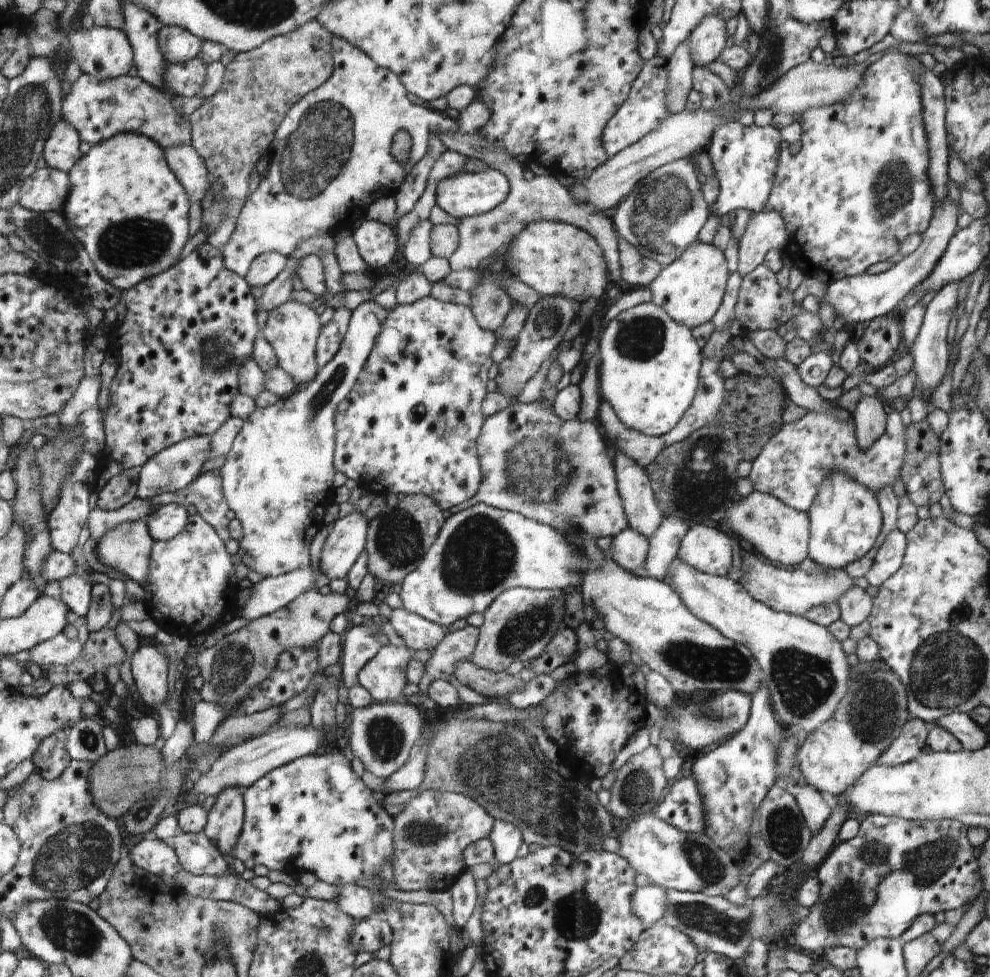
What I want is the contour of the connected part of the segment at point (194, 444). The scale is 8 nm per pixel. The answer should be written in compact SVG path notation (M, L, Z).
M214 434L208 436L194 436L184 439L182 442L170 446L166 450L152 457L152 460L145 464L140 472L140 484L138 497L140 499L151 499L167 492L184 490L194 484L200 475L204 473L206 462L212 458L212 443Z

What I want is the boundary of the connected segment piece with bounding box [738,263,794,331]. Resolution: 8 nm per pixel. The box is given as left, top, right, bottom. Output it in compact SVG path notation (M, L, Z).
M760 264L750 274L742 276L738 296L756 296L756 318L760 320L759 330L778 331L784 323L794 318L793 292L778 284L776 274Z

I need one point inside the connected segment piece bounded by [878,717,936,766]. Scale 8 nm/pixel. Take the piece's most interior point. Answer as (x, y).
(909, 744)

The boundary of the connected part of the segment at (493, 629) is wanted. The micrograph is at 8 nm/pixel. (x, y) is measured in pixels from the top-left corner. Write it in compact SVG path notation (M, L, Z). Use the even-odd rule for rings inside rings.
M524 587L509 588L500 594L490 609L483 612L478 646L470 661L476 663L478 668L502 672L512 662L520 661L527 665L538 658L558 629L563 627L564 612L559 608L559 594L560 590L532 590Z

